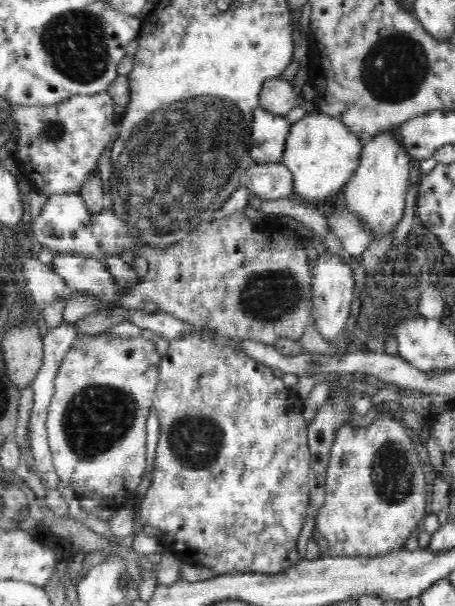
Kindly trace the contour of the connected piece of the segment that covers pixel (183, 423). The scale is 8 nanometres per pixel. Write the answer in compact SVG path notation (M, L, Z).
M200 329L196 333L183 334L182 337L176 337L169 341L169 348L166 355L162 356L159 365L159 377L157 383L157 389L155 396L153 397L153 409L155 409L154 415L159 421L160 430L160 443L158 443L158 449L156 449L156 463L153 465L153 471L151 473L152 480L143 500L139 505L139 517L142 519L143 523L150 525L152 527L158 527L160 534L159 540L163 547L166 549L171 549L173 554L182 561L184 564L194 564L201 565L202 567L207 567L211 569L216 575L222 573L263 573L263 574L277 574L280 572L285 572L288 568L292 568L293 565L298 563L298 550L296 545L298 545L298 535L302 531L302 525L306 521L307 509L309 506L309 487L308 487L308 474L310 471L310 460L311 453L309 450L308 440L307 440L307 424L303 416L303 409L294 409L294 405L298 403L292 403L290 399L290 391L284 387L282 383L282 377L274 376L271 367L264 365L260 361L256 361L254 358L249 357L245 350L240 348L240 342L234 340L233 338L225 337L224 334L215 334L213 331L208 331L207 329Z

